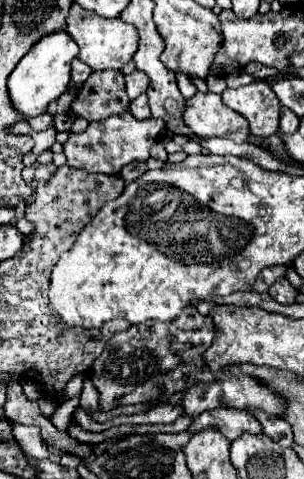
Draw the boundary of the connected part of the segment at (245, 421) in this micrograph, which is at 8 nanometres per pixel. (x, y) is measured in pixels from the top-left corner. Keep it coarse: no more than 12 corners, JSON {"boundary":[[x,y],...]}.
{"boundary":[[224,408],[192,418],[188,432],[208,426],[222,430],[228,440],[242,432],[262,432],[252,414]]}

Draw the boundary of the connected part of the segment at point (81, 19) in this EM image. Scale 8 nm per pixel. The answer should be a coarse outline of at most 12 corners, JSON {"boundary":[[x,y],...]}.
{"boundary":[[72,4],[66,32],[92,70],[120,70],[138,48],[132,24]]}

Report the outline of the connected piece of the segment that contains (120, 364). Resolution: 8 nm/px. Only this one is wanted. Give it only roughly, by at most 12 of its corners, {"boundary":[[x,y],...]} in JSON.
{"boundary":[[196,306],[114,334],[92,364],[100,410],[216,376]]}

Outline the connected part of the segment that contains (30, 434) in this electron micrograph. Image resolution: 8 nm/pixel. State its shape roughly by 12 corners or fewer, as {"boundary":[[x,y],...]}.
{"boundary":[[12,424],[20,448],[34,458],[48,458],[40,428]]}

